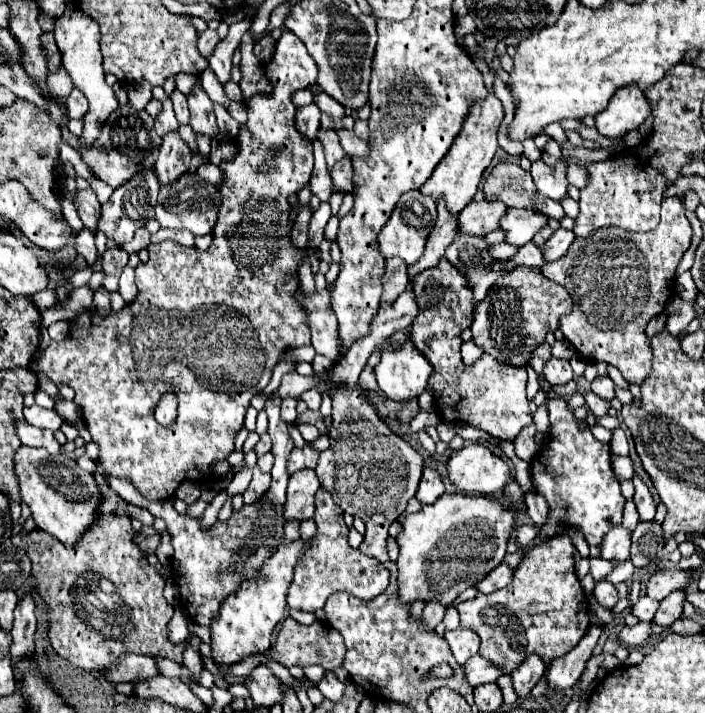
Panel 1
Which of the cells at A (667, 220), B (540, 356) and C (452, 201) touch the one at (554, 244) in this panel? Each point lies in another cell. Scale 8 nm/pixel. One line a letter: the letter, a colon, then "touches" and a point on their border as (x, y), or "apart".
A: touches (564, 253)
B: apart
C: apart

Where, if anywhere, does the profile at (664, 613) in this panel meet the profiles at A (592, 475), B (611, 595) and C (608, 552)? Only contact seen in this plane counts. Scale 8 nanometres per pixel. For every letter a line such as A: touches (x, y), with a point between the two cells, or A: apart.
A: apart
B: apart
C: apart

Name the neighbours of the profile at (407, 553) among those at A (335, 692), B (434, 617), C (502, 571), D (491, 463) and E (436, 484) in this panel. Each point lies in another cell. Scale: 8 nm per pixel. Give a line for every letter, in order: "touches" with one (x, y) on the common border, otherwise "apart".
A: apart
B: touches (438, 600)
C: touches (488, 573)
D: touches (476, 494)
E: touches (434, 501)

